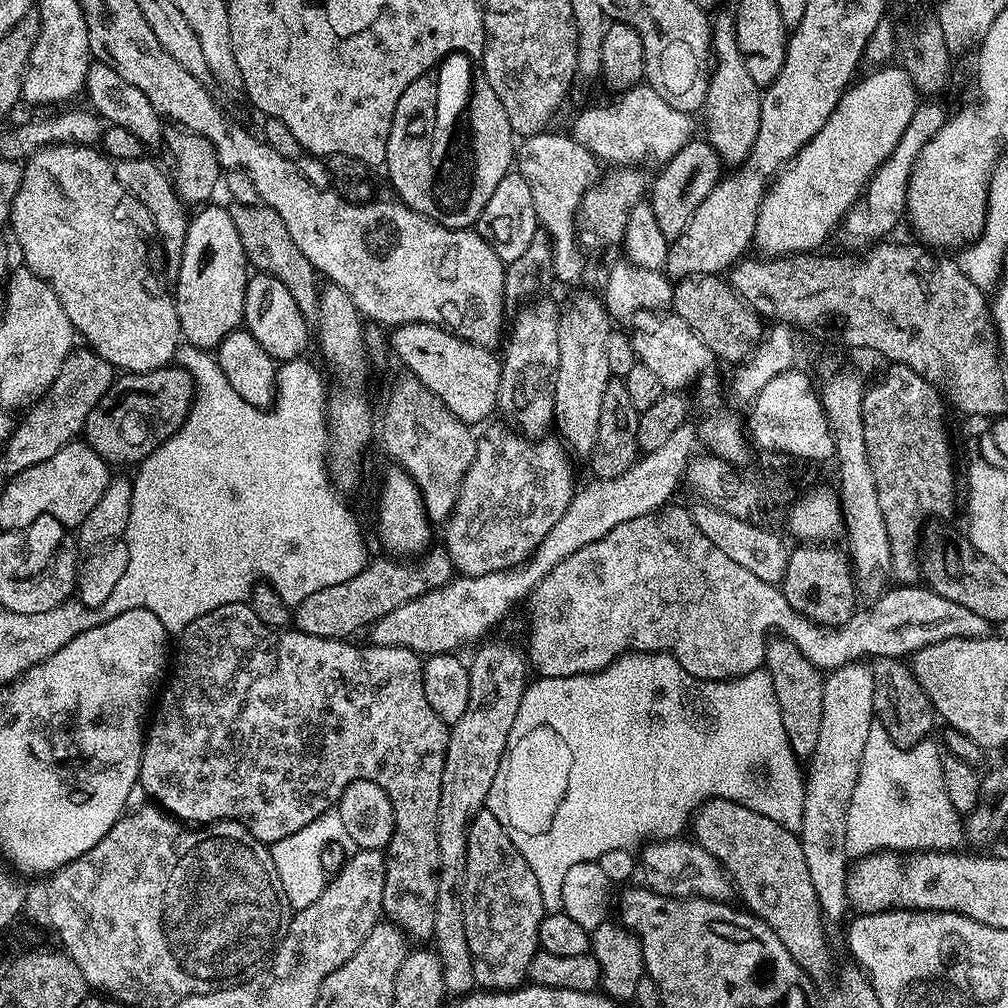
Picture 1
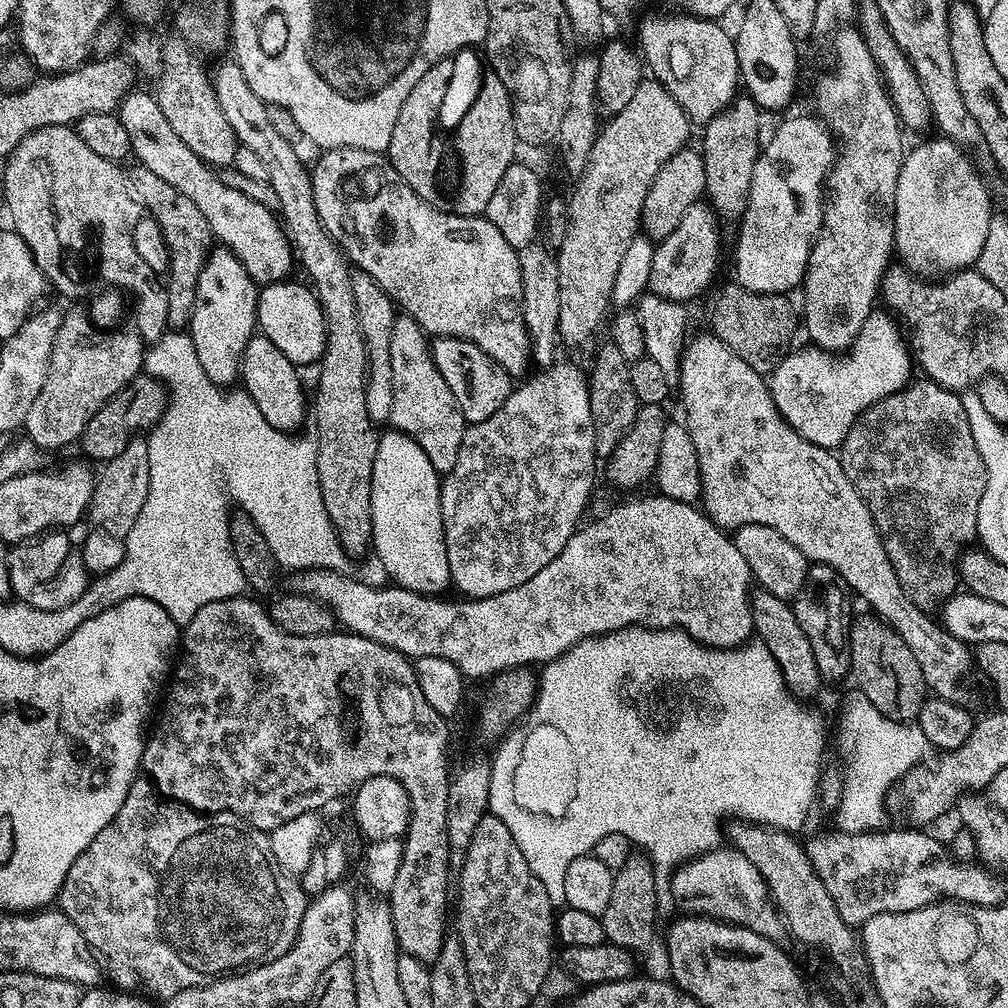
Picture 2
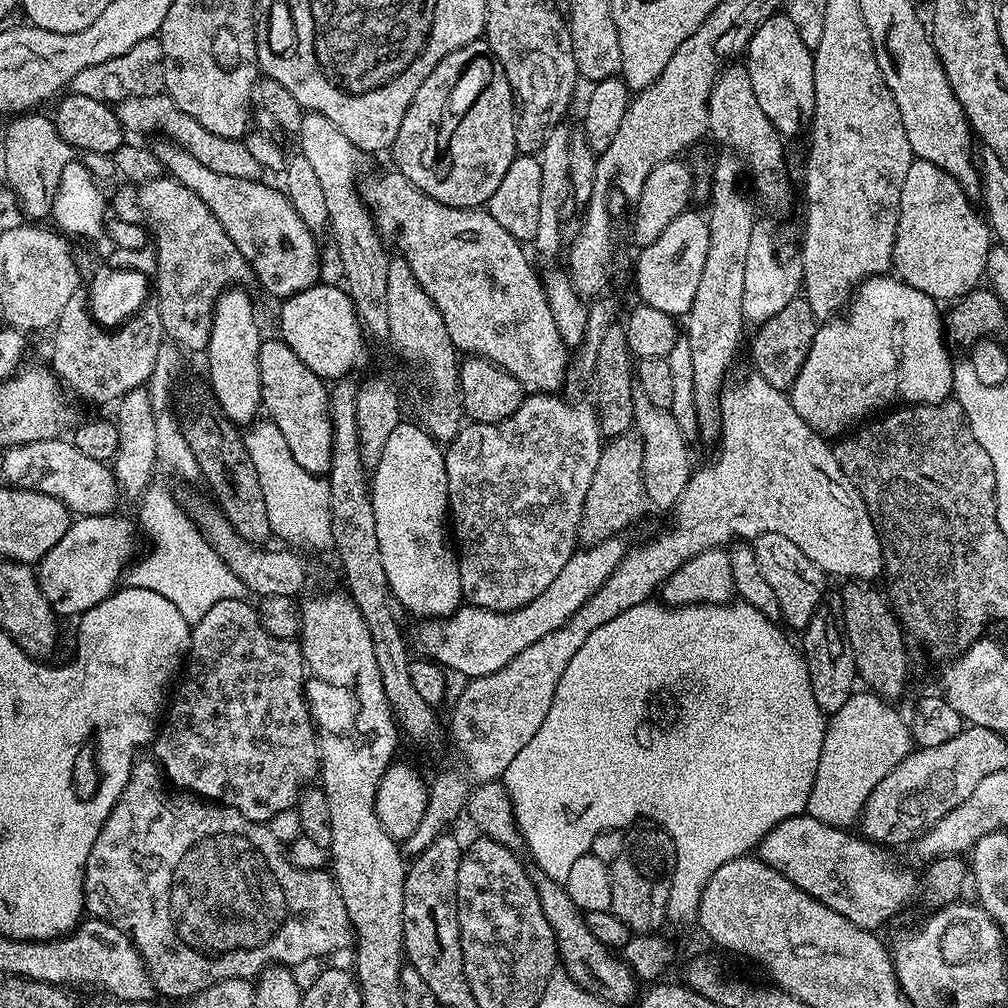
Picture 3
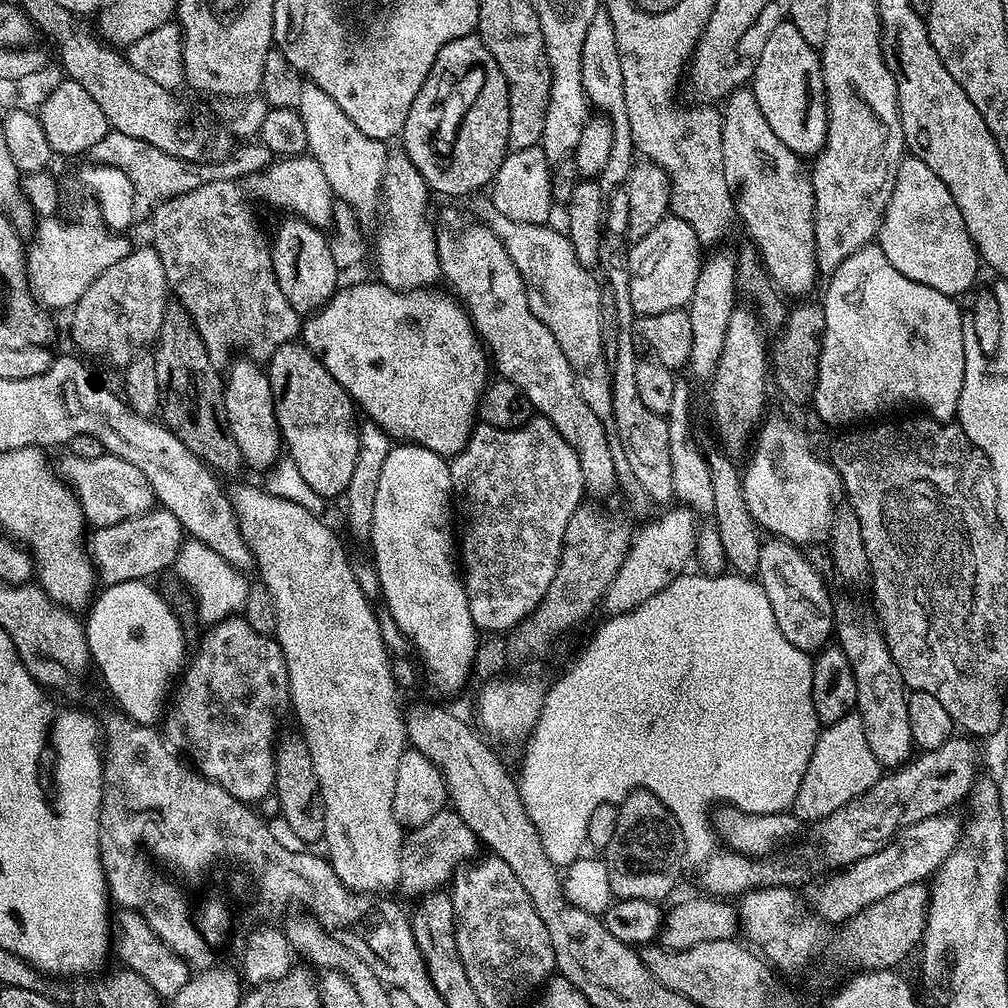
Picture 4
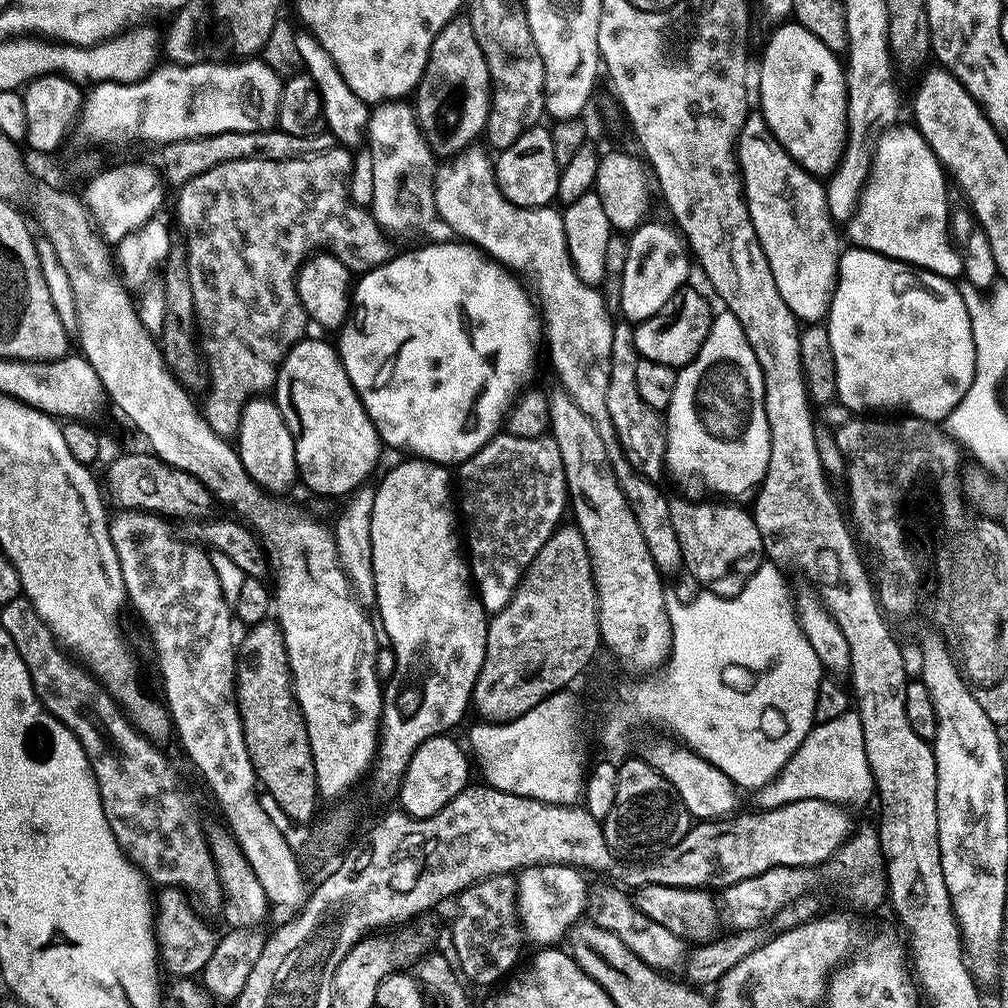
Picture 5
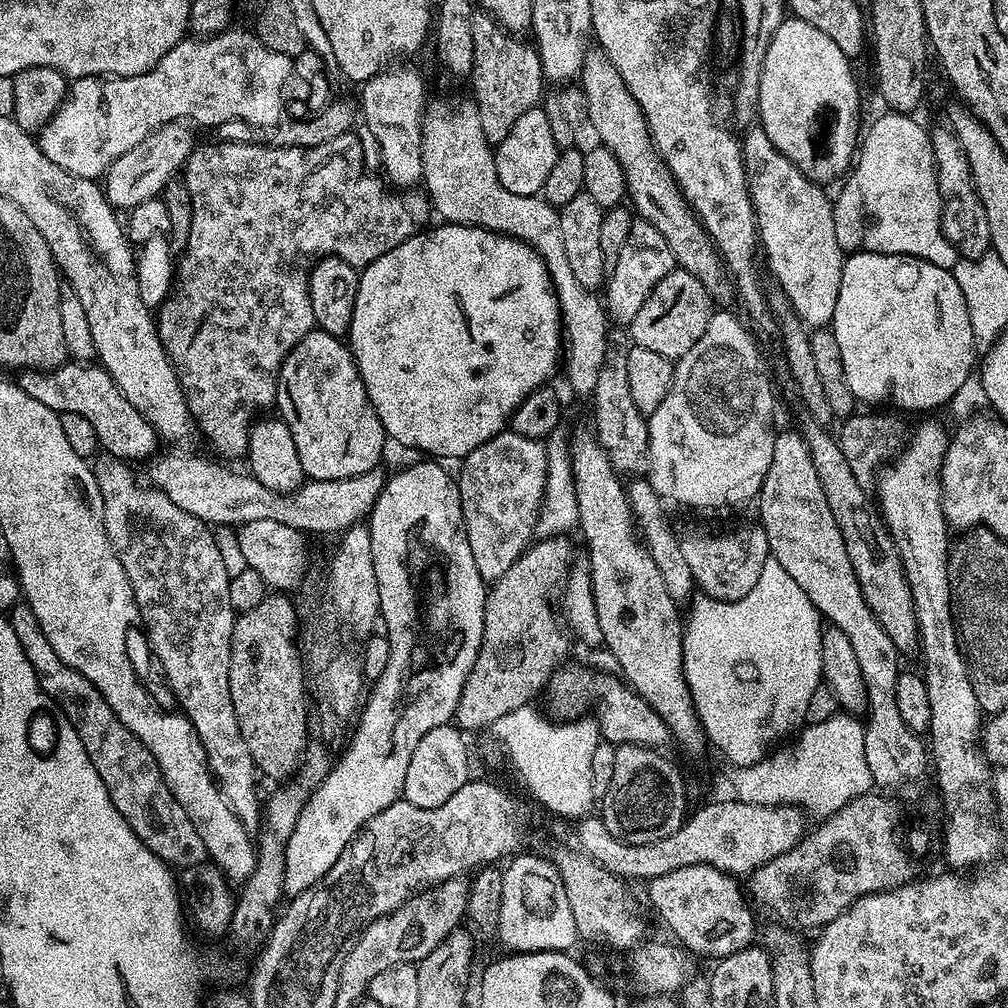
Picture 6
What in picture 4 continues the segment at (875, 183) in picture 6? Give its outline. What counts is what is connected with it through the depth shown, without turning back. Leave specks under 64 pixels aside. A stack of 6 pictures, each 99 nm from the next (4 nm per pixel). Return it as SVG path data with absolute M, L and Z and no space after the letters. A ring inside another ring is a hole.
M911 154L905 155L900 164L894 194L880 223L878 243L898 274L906 274L906 278L953 298L970 291L982 269L981 258L966 230L966 222L962 222L954 194L946 190L946 182L926 162Z

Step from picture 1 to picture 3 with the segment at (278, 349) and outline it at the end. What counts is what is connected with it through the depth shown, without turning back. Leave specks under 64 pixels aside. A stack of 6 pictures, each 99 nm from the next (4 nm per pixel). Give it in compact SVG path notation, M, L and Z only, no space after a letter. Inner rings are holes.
M317 282L313 288L307 288L298 294L287 297L281 303L284 305L280 308L280 332L278 332L278 336L279 339L286 342L286 346L290 346L290 350L294 350L294 354L298 354L298 359L305 366L310 366L310 370L314 370L314 374L318 374L325 381L335 382L352 374L348 372L363 366L364 359L368 356L368 348L364 345L366 333L356 313L354 302L348 297L347 291L343 287L337 286L335 288L332 284L324 283Z

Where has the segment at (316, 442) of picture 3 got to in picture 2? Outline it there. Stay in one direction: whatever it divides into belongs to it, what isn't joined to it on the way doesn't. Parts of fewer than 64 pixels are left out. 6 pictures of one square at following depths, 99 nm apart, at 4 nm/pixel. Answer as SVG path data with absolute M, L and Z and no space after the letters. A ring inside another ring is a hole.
M253 334L250 342L246 342L246 350L240 359L240 375L243 391L248 393L249 398L258 406L262 418L270 422L280 432L295 433L296 428L306 420L306 400L304 404L304 388L300 385L300 376L297 365L288 361L263 334Z

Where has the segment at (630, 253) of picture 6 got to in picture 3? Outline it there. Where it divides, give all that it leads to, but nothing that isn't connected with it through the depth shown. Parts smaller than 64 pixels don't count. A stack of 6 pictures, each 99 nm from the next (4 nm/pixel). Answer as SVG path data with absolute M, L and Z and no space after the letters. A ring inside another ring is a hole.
M695 210L678 214L662 235L650 246L639 249L640 257L636 260L636 292L645 304L662 310L662 314L673 318L687 317L690 302L698 291L698 281L702 266L706 263L706 250L710 250L710 230L708 221Z

